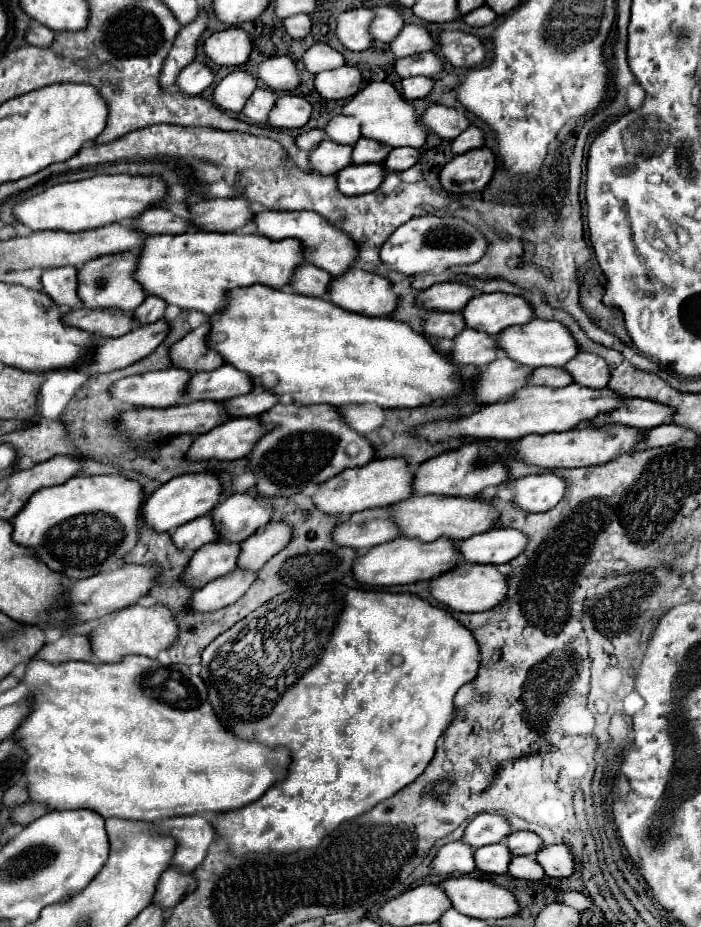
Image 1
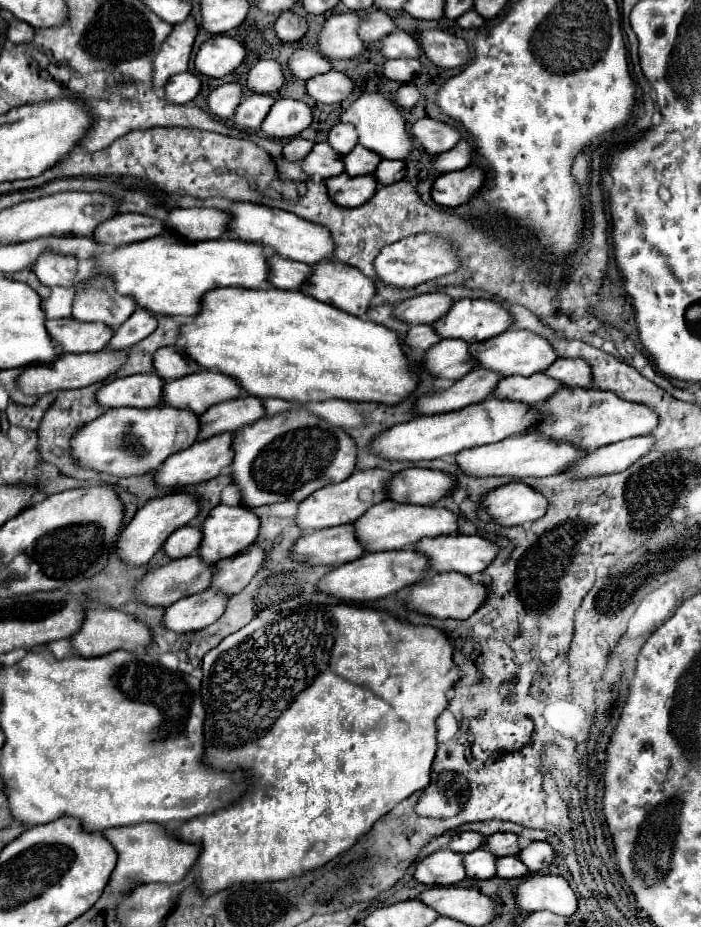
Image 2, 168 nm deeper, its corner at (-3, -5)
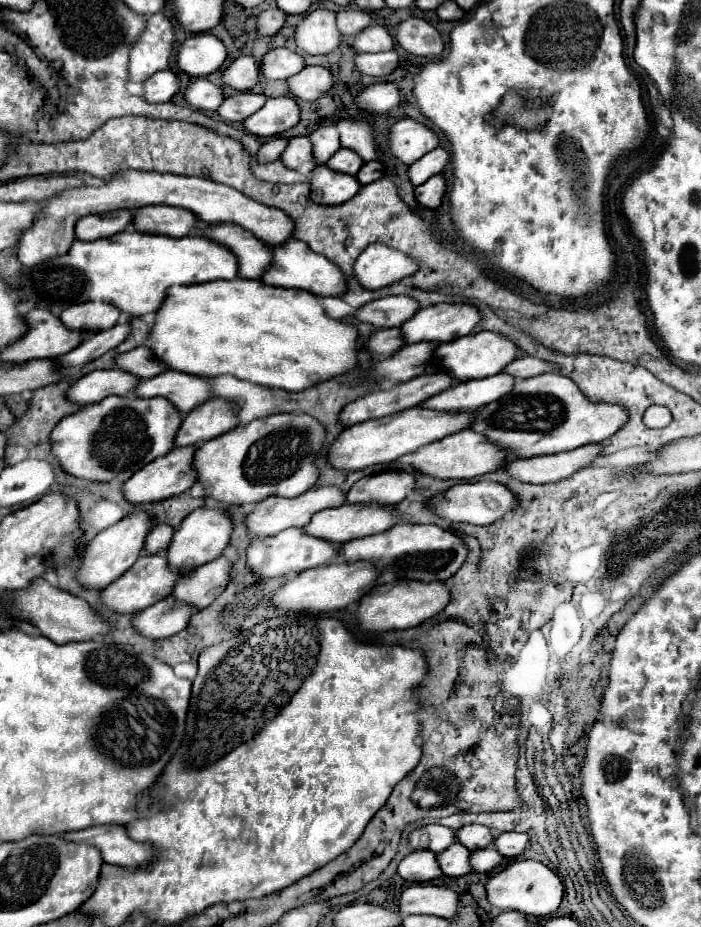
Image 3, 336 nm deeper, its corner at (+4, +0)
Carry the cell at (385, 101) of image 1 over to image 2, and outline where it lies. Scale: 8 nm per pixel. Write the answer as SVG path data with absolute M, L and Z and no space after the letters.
M378 91L358 97L342 115L342 123L350 123L358 131L358 143L370 151L376 151L382 159L406 159L412 151L412 139L406 131L406 121L400 115L398 105L386 99Z

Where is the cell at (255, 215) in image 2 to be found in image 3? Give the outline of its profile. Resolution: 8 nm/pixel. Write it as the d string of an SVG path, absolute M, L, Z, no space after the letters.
M117 172L117 176L105 180L101 186L79 186L79 188L67 188L67 192L59 192L59 196L53 196L47 200L37 220L31 228L27 228L21 234L17 258L25 266L37 266L41 262L47 262L55 256L61 256L71 246L71 230L77 222L77 218L95 214L95 212L113 212L113 210L133 210L141 206L149 205L177 206L191 210L199 220L209 224L219 222L233 222L249 230L253 236L267 244L283 244L293 236L293 222L285 216L279 208L263 206L245 194L237 192L235 188L217 184L207 178L195 178L195 176L181 176L181 174L159 174L159 172Z

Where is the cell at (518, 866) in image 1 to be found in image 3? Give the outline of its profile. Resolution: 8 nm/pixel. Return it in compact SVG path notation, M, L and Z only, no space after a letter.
M491 846L471 852L471 868L473 868L473 872L491 872L501 862L503 862L503 856Z

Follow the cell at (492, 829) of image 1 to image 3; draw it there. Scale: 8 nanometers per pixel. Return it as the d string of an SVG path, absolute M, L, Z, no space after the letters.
M427 824L409 834L409 846L411 850L431 850L435 854L443 852L455 842L455 830L439 826L439 824Z

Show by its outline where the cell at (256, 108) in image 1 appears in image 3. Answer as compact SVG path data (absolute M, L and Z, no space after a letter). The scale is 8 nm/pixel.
M237 92L229 98L223 100L223 104L217 108L219 116L225 122L243 122L249 118L253 112L257 112L265 104L263 94L253 94L253 92Z

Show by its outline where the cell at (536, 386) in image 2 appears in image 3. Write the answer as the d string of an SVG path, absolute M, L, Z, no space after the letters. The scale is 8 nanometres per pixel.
M495 374L479 380L469 380L469 382L459 382L455 388L449 388L447 392L439 392L439 396L431 396L421 404L421 408L429 410L455 410L455 412L471 412L477 410L483 404L495 402L507 392L511 392L515 384L513 376L507 374Z

